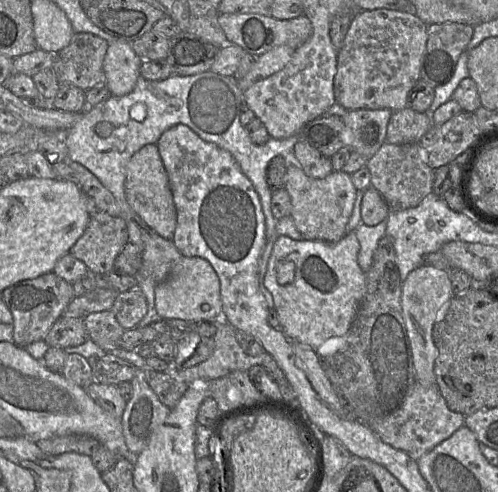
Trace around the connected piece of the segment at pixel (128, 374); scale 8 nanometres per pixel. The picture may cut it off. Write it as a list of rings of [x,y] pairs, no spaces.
[[[110,354],[91,356],[87,360],[92,368],[94,381],[102,384],[117,385],[120,382],[130,382],[139,370],[129,361]]]

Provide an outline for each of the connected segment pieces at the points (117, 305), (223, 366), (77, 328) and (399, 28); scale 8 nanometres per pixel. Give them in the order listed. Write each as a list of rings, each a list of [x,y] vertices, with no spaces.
[[[137,287],[119,293],[111,311],[123,329],[132,329],[137,327],[146,315],[147,301],[141,289]]]
[[[217,322],[213,341],[214,350],[205,361],[188,368],[169,364],[166,372],[178,381],[192,383],[195,380],[212,381],[233,371],[248,371],[255,364],[255,358],[242,350],[236,339],[236,329],[228,322]]]
[[[62,315],[48,331],[45,341],[49,347],[66,349],[81,345],[88,338],[84,319]]]
[[[389,9],[355,13],[344,44],[337,52],[335,101],[348,111],[389,109],[395,112],[406,108],[408,94],[420,79],[427,30],[428,25],[416,14]]]

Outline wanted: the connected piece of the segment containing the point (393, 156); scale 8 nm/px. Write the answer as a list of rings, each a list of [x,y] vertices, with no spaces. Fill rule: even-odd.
[[[385,142],[366,166],[370,171],[371,187],[382,195],[391,210],[416,207],[432,193],[434,170],[423,161],[418,143],[395,145]]]

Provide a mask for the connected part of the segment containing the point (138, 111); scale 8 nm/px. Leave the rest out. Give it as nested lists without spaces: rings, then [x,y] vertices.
[[[211,70],[190,76],[173,74],[161,81],[147,80],[140,76],[131,93],[124,96],[111,95],[102,103],[81,111],[79,120],[64,135],[64,142],[68,149],[68,157],[87,168],[114,195],[122,210],[121,218],[127,223],[129,241],[141,249],[141,256],[143,249],[142,229],[135,219],[135,213],[129,205],[125,193],[127,164],[131,157],[143,146],[156,144],[165,131],[178,124],[188,126],[204,141],[217,145],[234,157],[260,197],[266,221],[266,243],[270,240],[275,242],[279,235],[284,235],[294,240],[304,239],[290,216],[277,220],[273,215],[271,208],[272,190],[267,183],[267,167],[269,162],[276,156],[283,156],[287,161],[293,161],[294,146],[300,140],[301,131],[285,139],[269,138],[265,144],[256,145],[251,141],[245,127],[240,123],[240,113],[244,105],[244,92],[240,89],[238,81],[234,76],[220,75]]]

